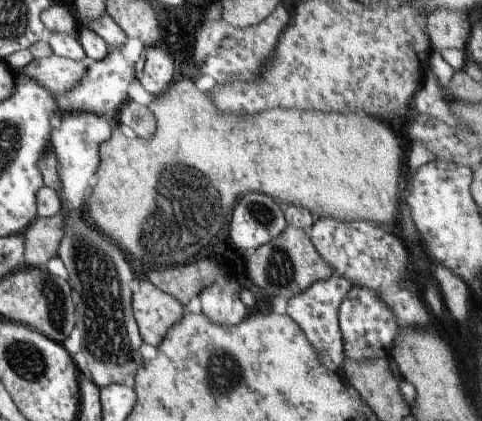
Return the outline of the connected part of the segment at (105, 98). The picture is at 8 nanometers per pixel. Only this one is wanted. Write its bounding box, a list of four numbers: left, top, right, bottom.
[55,46,134,117]

